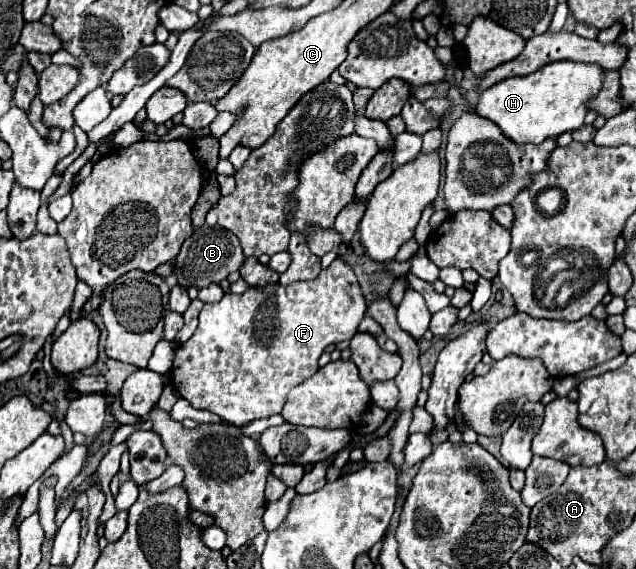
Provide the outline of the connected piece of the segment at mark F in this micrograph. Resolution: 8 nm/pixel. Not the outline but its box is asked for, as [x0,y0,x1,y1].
[171,258,365,426]

